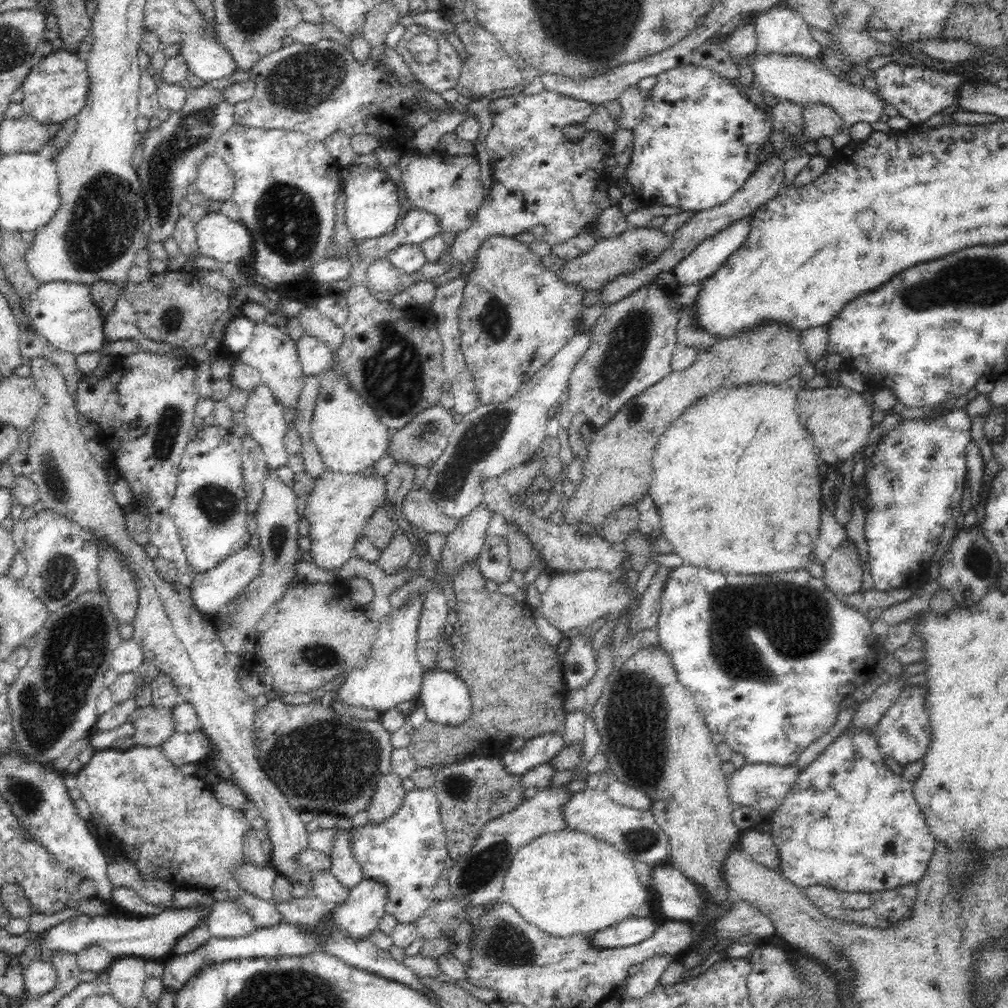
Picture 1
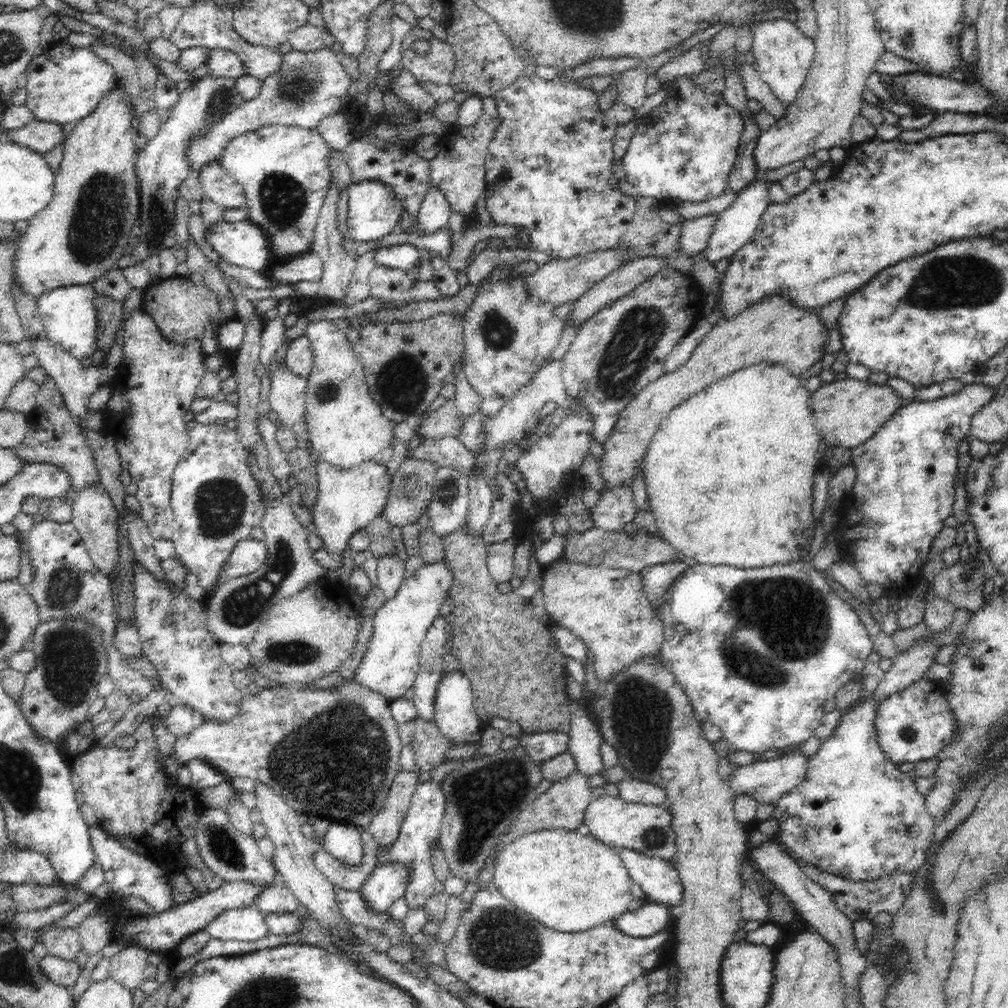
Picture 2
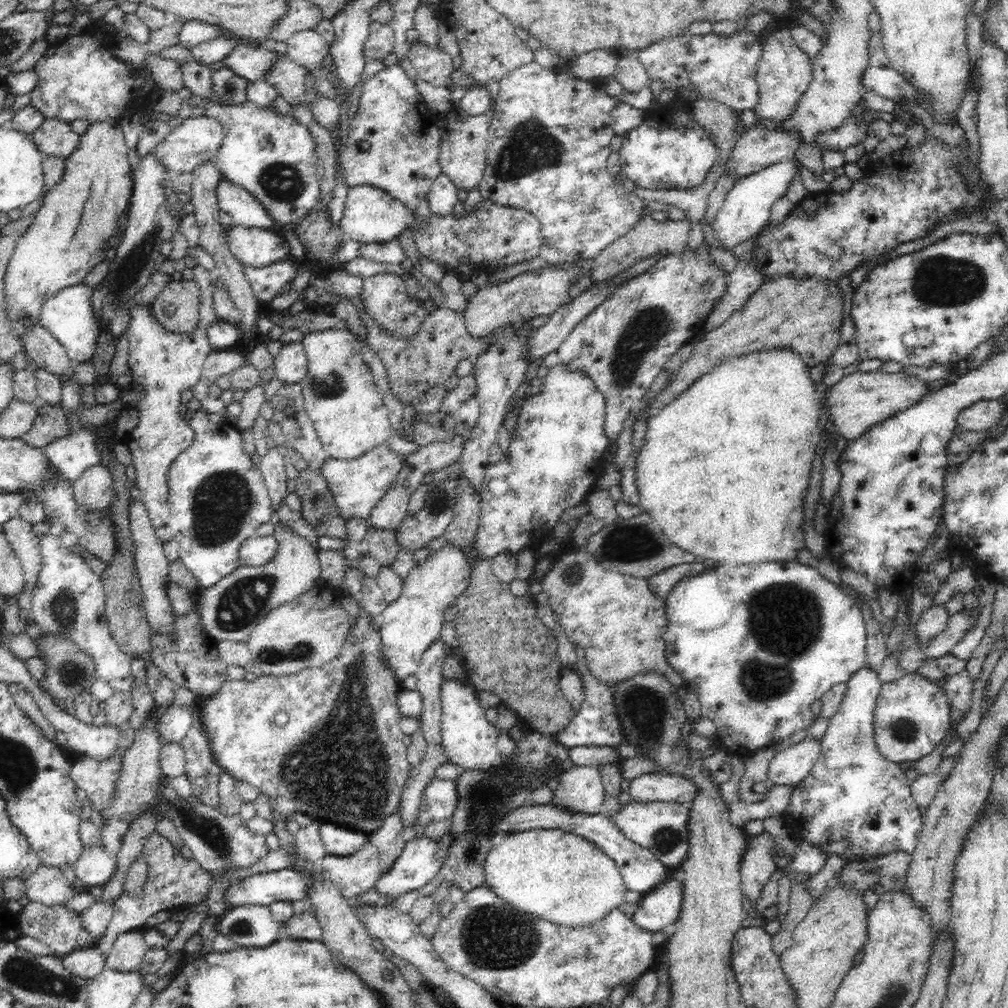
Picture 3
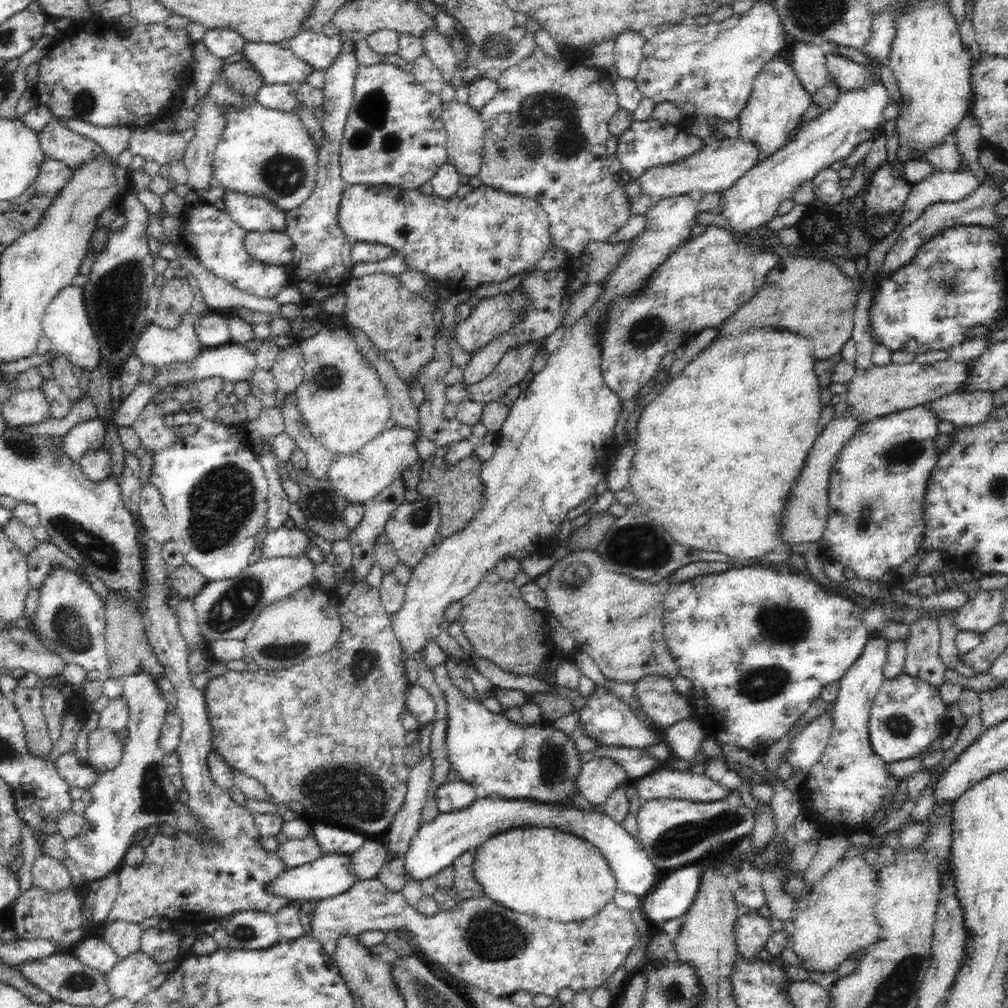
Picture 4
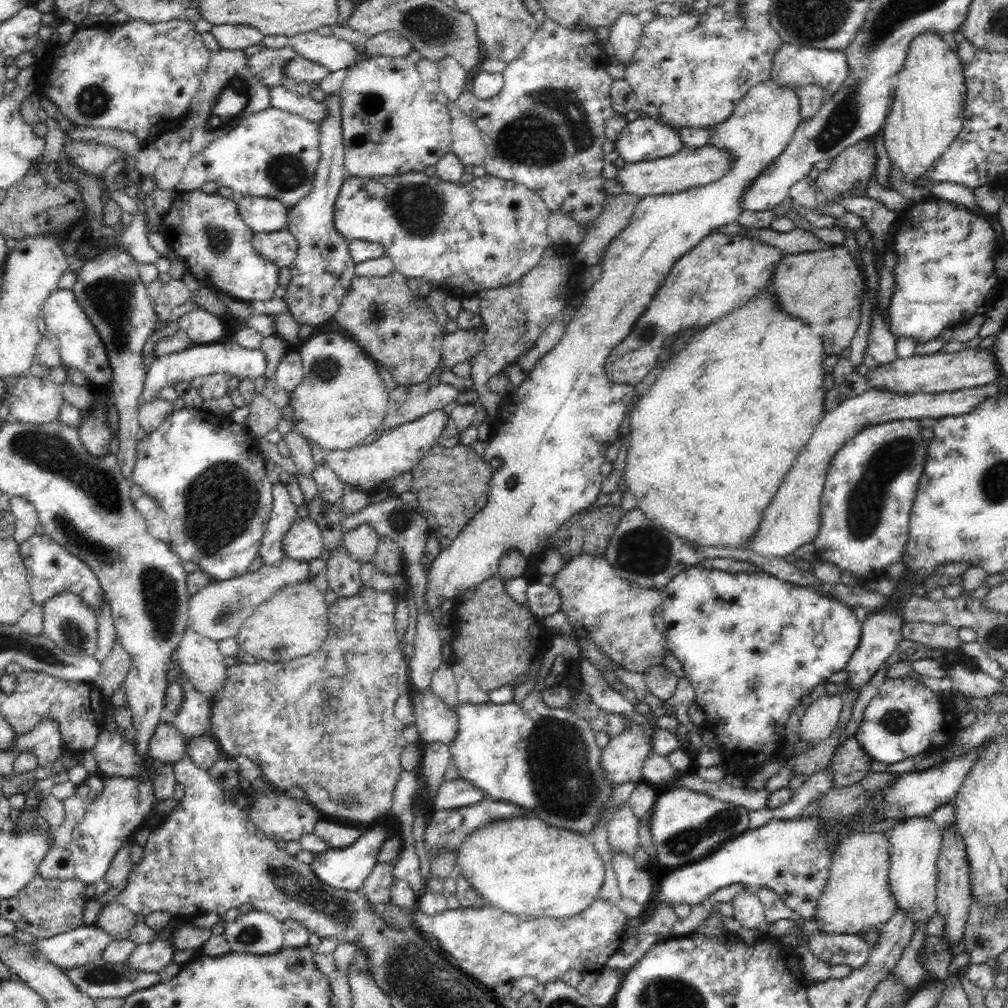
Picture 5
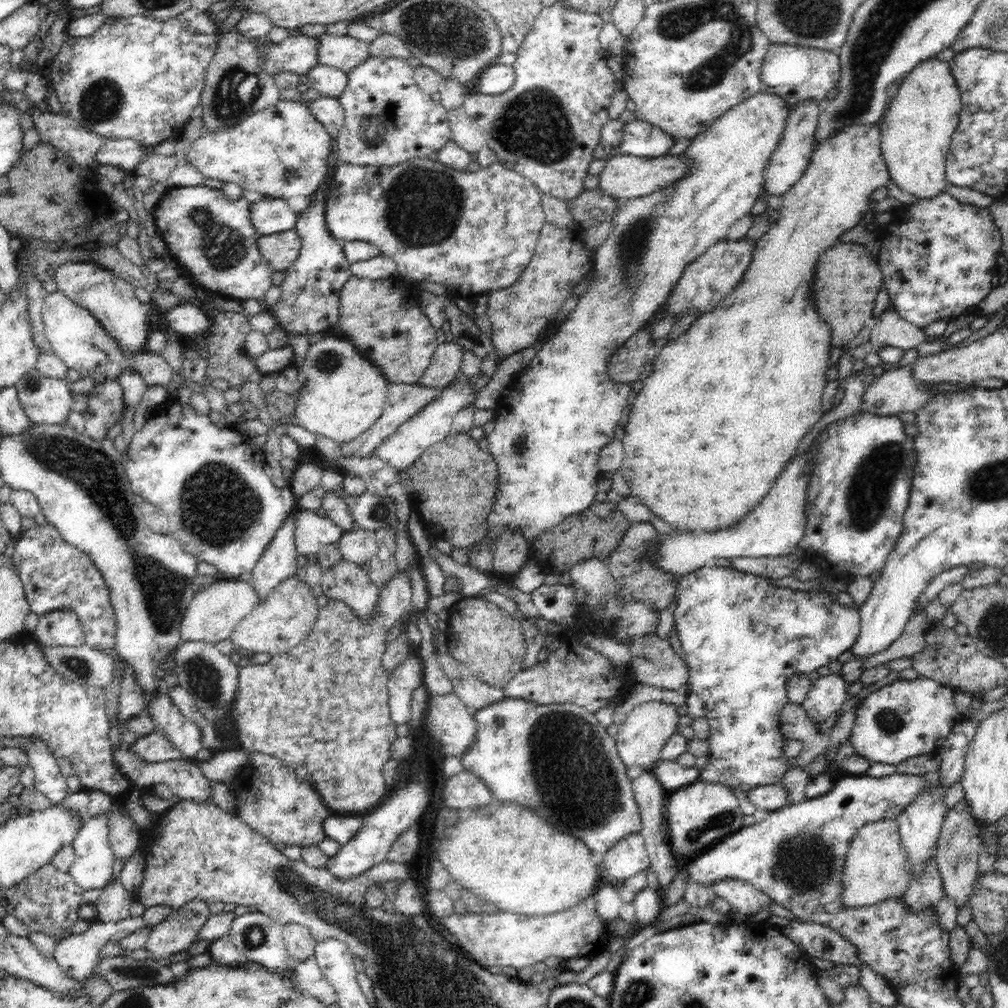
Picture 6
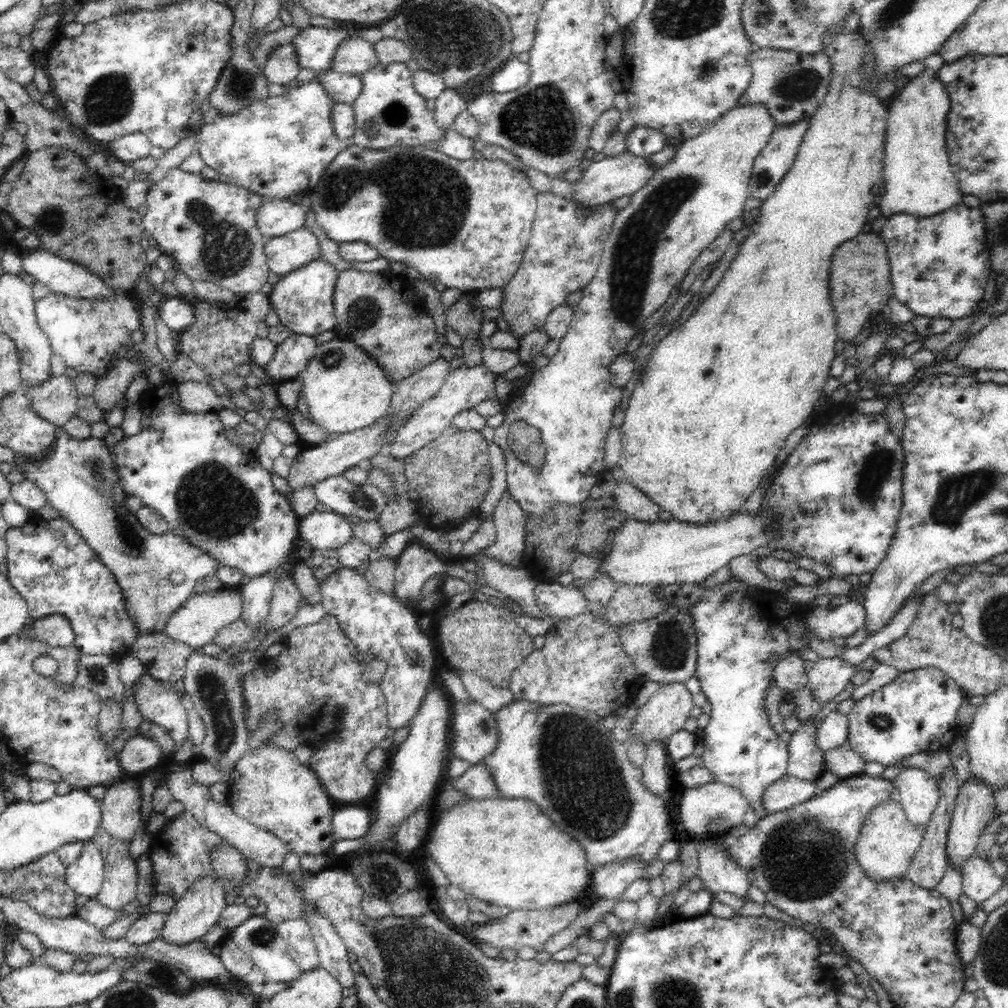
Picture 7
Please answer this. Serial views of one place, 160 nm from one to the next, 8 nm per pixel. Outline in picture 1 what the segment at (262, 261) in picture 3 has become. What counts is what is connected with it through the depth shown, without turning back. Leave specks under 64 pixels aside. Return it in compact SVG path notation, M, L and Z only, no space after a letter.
M209 212L195 225L199 254L238 264L253 255L250 231L240 221L232 222L220 212Z

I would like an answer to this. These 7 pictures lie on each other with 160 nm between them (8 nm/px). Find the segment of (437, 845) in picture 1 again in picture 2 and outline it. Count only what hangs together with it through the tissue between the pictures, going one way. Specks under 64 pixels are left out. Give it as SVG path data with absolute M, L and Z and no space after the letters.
M424 781L416 785L409 809L400 825L400 834L391 847L379 847L377 864L403 864L409 868L409 883L404 898L408 908L423 908L428 899L440 893L437 879L432 871L432 846L438 842L441 832L441 820L444 816L446 799L440 782Z

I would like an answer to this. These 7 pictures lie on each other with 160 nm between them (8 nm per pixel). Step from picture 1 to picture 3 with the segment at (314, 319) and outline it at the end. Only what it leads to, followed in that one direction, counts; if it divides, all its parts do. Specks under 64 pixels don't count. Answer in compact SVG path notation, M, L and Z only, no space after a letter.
M348 328L346 330L315 330L303 338L303 345L308 360L306 378L300 382L305 409L327 455L336 460L354 460L390 438L392 432L388 422L388 409L372 379L372 371L363 361L357 345L357 336Z

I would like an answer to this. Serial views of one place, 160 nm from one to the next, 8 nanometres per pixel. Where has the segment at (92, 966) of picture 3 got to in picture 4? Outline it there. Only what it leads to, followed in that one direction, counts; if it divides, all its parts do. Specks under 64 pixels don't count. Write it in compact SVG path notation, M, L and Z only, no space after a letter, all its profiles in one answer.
M95 937L80 941L71 953L78 962L104 973L110 972L120 960L107 942Z

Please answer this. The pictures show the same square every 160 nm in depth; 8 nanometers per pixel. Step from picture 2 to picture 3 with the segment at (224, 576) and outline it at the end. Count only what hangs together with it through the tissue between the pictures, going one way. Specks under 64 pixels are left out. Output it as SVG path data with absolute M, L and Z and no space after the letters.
M274 535L252 536L242 542L240 547L240 567L262 567L272 562L278 554L279 544Z

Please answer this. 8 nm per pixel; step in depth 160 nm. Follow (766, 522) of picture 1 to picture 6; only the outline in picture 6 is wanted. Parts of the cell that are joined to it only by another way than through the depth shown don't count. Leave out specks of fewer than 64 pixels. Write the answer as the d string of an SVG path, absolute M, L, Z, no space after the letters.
M878 123L850 124L840 131L826 141L814 145L812 160L810 160L808 168L804 170L804 174L800 176L798 182L795 182L788 192L781 195L783 207L779 209L780 218L774 223L770 223L770 229L754 241L752 262L750 262L748 270L744 272L742 282L730 294L726 294L726 298L720 302L722 306L718 304L714 312L702 314L692 324L692 328L682 333L678 340L668 340L660 352L653 353L652 369L647 378L643 379L642 392L637 394L634 403L630 405L629 419L624 426L625 435L622 440L624 456L619 473L626 480L632 496L637 496L654 516L671 524L677 530L700 534L724 530L724 528L738 524L768 494L770 487L782 474L786 465L790 463L790 458L794 456L802 438L825 414L821 405L822 390L828 382L826 372L831 366L830 350L833 346L831 345L830 325L820 320L814 304L810 302L810 278L814 276L814 266L816 266L818 254L822 254L826 246L833 247L842 233L856 226L858 222L862 222L864 215L869 210L868 205L872 201L870 194L877 188L886 187L890 183L888 167L881 152L881 132Z

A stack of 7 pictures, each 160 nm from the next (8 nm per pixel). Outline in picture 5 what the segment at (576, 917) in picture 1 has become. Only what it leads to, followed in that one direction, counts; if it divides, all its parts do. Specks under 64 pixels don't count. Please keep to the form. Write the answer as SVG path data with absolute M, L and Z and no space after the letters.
M518 816L506 820L492 820L480 826L456 850L456 873L462 875L472 888L492 907L508 914L527 918L572 918L586 910L600 894L606 878L604 860L585 834L563 830L534 816Z

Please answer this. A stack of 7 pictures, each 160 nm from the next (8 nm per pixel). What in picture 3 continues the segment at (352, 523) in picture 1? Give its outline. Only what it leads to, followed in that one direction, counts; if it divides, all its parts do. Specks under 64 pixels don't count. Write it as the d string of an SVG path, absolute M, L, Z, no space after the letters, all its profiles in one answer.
M386 441L354 460L336 460L328 457L321 464L320 469L334 497L337 515L344 521L352 520L352 518L361 518L366 521L372 514L371 510L374 510L374 506L380 502L382 496L389 491L396 480L404 457L388 449Z

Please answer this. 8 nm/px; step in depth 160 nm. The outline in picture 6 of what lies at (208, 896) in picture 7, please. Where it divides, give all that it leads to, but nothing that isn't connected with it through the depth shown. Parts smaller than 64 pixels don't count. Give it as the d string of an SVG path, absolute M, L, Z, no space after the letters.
M199 898L172 910L147 936L149 958L164 963L172 954L187 950L192 942L197 942L198 933L210 915L208 904Z

